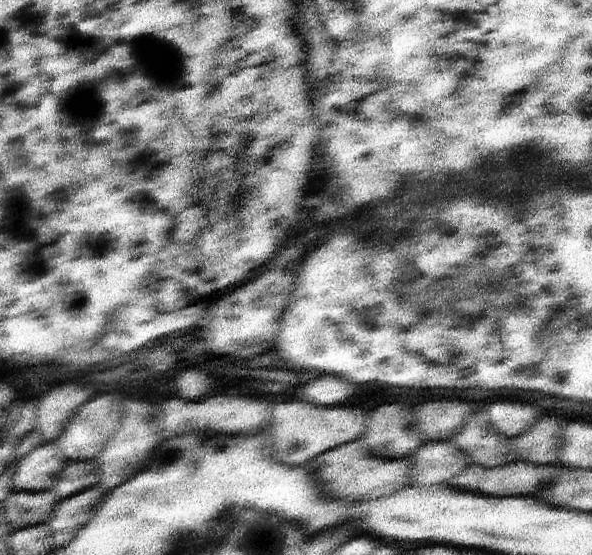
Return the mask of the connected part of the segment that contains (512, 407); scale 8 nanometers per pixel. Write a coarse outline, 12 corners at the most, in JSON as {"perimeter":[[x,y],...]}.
{"perimeter":[[496,401],[491,425],[514,439],[536,423],[536,407]]}

